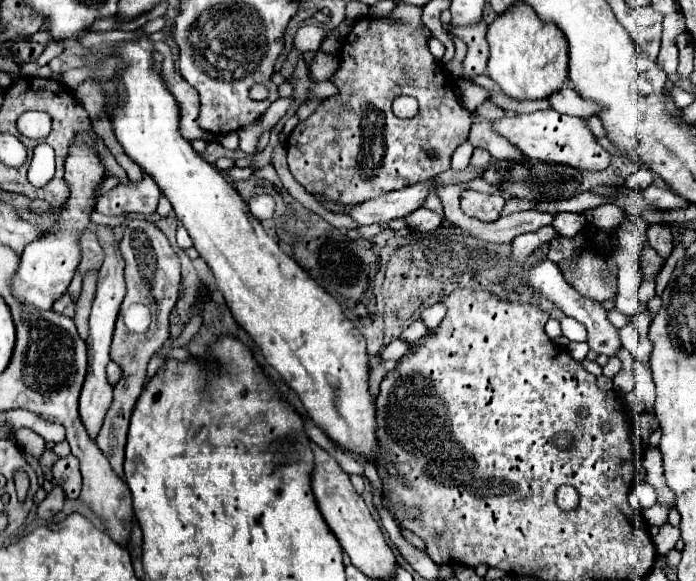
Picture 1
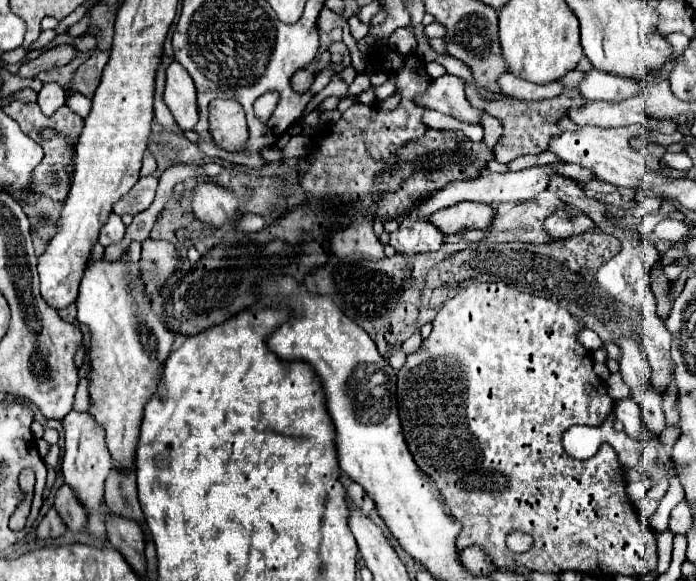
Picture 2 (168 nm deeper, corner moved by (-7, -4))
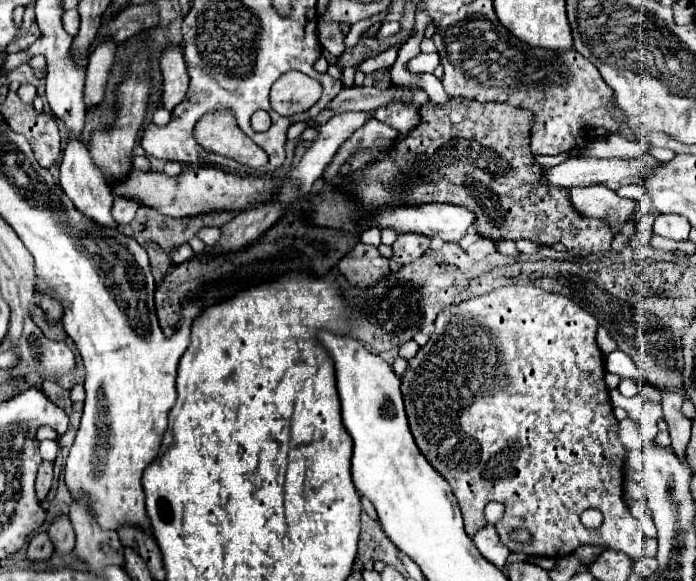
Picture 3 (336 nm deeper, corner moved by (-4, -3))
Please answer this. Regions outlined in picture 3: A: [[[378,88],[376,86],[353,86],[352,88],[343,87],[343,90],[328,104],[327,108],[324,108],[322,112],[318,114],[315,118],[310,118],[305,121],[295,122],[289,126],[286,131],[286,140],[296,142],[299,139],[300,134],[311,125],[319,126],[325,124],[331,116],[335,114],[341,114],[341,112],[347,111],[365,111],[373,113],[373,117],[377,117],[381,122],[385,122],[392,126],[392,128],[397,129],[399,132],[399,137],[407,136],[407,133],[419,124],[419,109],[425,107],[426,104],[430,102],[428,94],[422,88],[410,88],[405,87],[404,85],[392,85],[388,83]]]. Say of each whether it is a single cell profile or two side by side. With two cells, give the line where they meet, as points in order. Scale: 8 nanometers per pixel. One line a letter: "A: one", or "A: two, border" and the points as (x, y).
A: two, border (419, 108), (408, 103), (394, 102), (376, 109), (373, 113)

